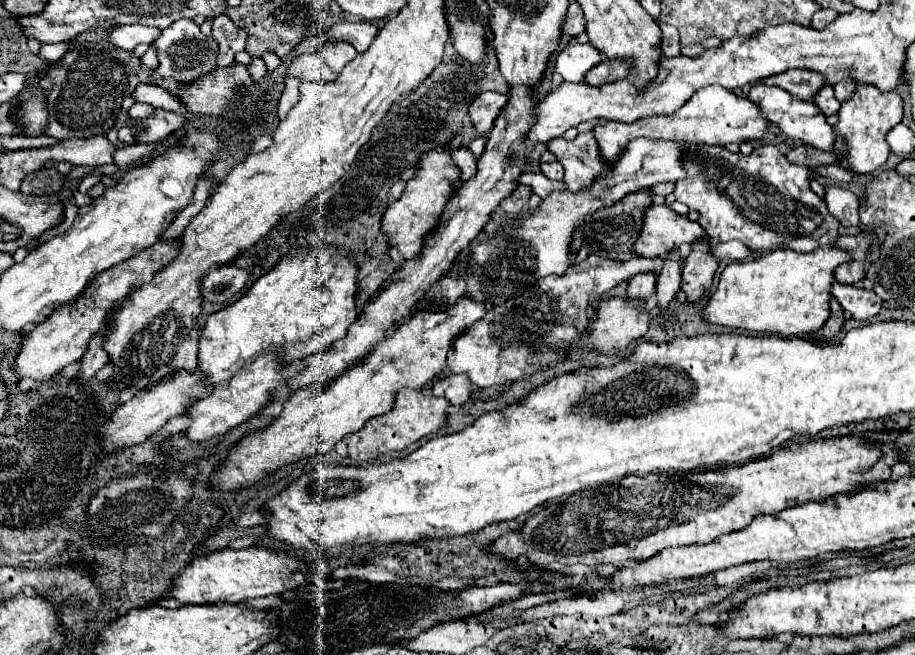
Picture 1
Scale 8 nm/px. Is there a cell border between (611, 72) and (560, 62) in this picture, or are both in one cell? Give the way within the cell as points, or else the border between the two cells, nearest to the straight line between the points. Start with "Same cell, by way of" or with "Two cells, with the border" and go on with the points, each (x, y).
Two cells, with the border (584, 82), (584, 76), (587, 74), (587, 71), (590, 71), (593, 67), (595, 67), (596, 64), (602, 62), (603, 57)

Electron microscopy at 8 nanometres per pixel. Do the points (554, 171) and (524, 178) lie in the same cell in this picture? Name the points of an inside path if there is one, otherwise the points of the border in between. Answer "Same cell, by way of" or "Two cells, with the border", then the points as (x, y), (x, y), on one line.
Two cells, with the border (540, 172), (543, 173), (543, 175), (545, 175), (545, 177), (547, 179), (550, 179), (552, 182), (559, 182), (563, 180)

